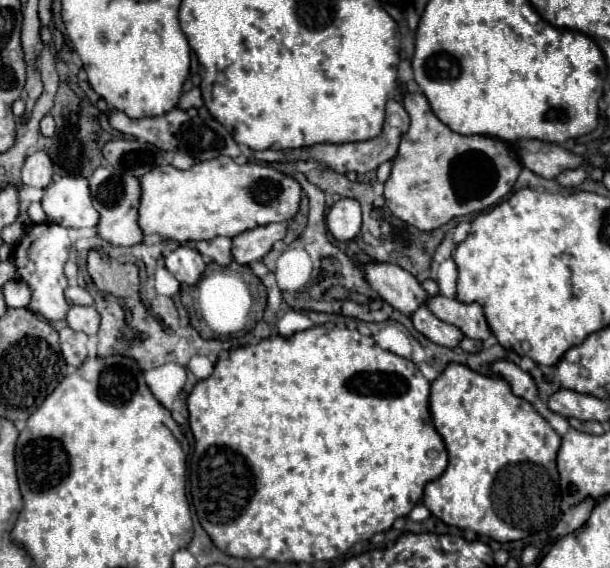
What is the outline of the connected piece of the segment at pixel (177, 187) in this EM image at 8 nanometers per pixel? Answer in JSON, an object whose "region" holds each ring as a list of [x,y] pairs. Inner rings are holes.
{"region":[[[215,157],[181,171],[173,165],[159,165],[141,179],[139,227],[145,235],[159,235],[163,241],[207,241],[211,237],[235,237],[259,225],[289,221],[301,199],[295,179],[269,165],[237,165],[231,157]]]}

